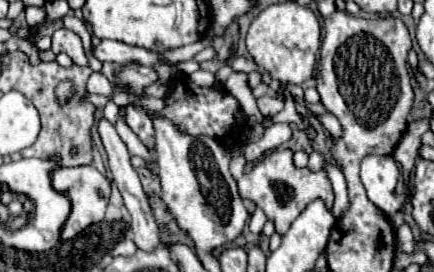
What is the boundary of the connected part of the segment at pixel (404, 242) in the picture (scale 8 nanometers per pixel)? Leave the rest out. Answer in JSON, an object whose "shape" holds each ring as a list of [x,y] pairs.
{"shape":[[[404,223],[400,229],[398,229],[398,247],[402,249],[402,251],[406,251],[406,253],[412,253],[416,247],[412,245],[412,231],[410,231],[410,227]]]}

